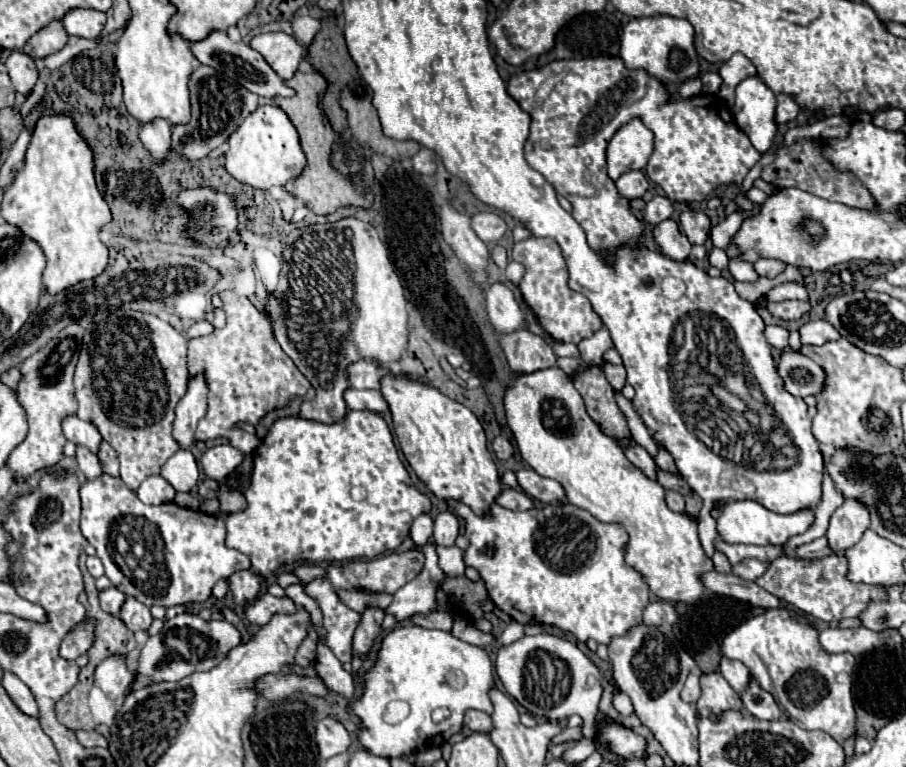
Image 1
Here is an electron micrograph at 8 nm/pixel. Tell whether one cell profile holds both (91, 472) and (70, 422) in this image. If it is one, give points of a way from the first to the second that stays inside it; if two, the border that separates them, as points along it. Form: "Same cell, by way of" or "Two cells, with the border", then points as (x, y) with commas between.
Two cells, with the border (76, 445), (87, 446), (87, 449), (90, 449), (92, 452), (97, 453)

